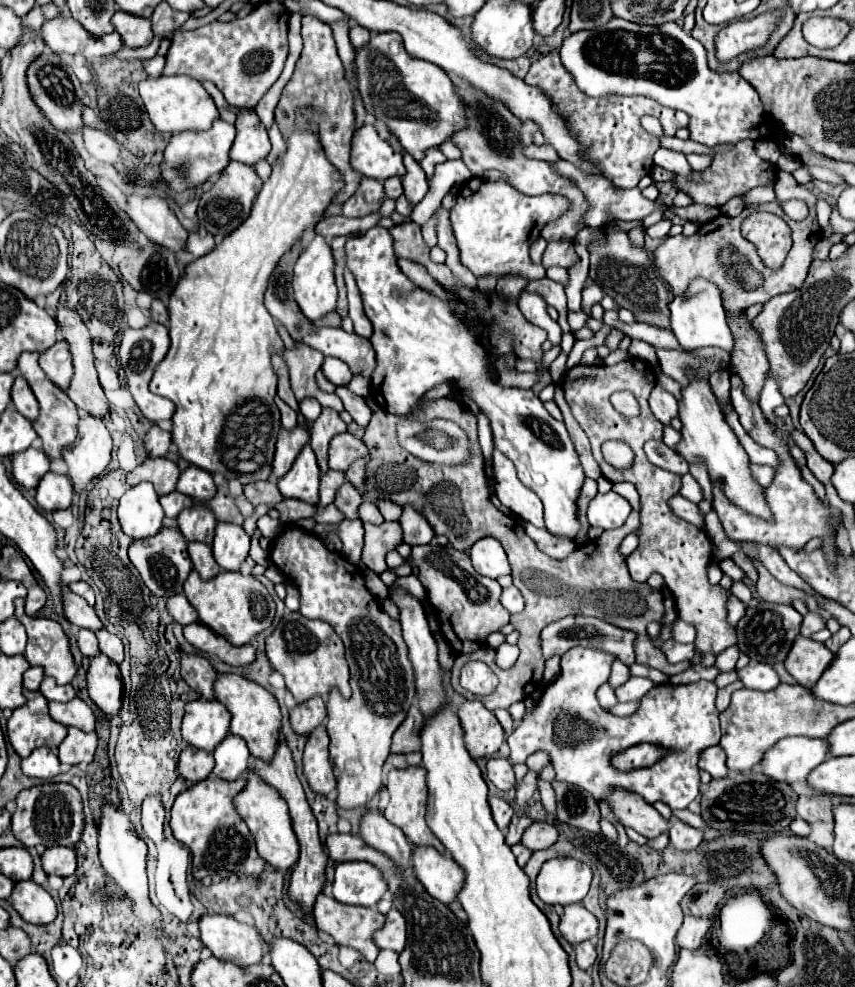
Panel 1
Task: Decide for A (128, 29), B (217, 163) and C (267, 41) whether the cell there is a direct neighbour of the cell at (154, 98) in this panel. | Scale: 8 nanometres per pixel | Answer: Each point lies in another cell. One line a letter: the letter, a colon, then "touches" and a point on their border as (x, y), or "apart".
A: apart
B: touches (194, 130)
C: touches (183, 74)

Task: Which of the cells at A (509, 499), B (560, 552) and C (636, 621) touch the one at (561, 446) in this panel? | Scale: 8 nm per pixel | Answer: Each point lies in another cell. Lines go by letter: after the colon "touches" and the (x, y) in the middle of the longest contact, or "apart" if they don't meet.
A: touches (523, 483)
B: touches (558, 536)
C: touches (430, 421)

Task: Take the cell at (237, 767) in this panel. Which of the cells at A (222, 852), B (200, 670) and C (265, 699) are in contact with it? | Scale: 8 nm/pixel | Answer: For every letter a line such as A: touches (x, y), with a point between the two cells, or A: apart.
A: touches (227, 780)
B: apart
C: touches (244, 741)

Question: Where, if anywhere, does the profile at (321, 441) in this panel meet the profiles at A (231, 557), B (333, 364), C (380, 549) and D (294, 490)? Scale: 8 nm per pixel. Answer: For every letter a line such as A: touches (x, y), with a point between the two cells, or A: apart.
A: apart
B: apart
C: apart
D: touches (316, 457)

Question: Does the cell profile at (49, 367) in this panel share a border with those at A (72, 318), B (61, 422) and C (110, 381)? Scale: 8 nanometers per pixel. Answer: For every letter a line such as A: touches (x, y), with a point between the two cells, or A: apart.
A: touches (71, 362)
B: touches (47, 376)
C: apart

